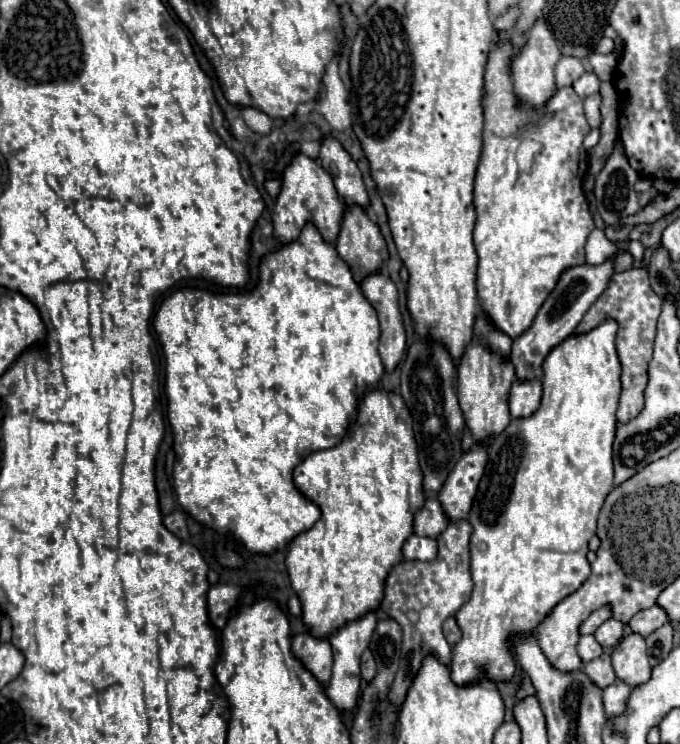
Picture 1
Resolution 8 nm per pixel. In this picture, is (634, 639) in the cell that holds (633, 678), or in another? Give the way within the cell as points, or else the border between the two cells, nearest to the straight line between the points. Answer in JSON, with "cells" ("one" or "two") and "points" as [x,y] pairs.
{"cells":"one","points":[[631,658]]}

